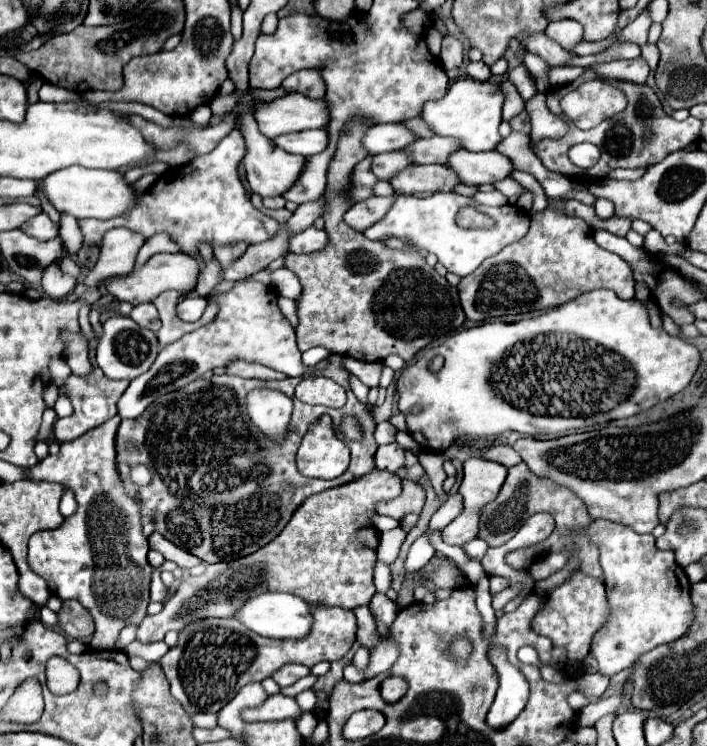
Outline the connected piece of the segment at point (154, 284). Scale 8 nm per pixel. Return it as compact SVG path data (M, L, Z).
M167 253L167 255L153 255L147 259L147 263L133 271L131 275L117 275L117 277L109 277L105 281L105 289L117 299L117 301L127 301L131 305L141 305L141 303L149 303L153 297L157 297L163 291L175 289L181 293L191 293L195 289L195 281L197 281L197 269L199 263L193 257L187 257L185 253Z

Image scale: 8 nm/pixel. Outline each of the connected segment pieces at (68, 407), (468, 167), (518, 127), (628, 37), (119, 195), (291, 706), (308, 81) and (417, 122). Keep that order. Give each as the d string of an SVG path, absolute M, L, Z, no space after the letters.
M60 393L54 405L54 410L58 418L70 416L73 413L73 407L70 400L64 393Z
M457 151L449 157L445 165L457 173L463 185L495 183L497 179L503 179L513 171L513 163L497 151L483 153Z
M523 111L521 115L517 115L517 117L513 117L511 121L509 121L509 125L511 125L511 129L513 131L523 131L523 133L527 133L529 135L529 115Z
M643 11L633 23L629 23L619 35L617 39L613 41L613 45L617 43L635 43L639 47L643 47L647 43L647 31L651 27L651 19L649 19L649 13Z
M67 167L49 173L45 179L41 179L41 195L45 195L45 199L61 215L73 215L75 219L111 219L115 215L121 215L127 207L133 205L133 201L137 201L133 187L123 179L121 173L85 167Z
M281 693L269 697L257 709L243 711L245 721L283 721L283 719L297 721L299 715L303 715L303 709L297 705L297 701L293 697L285 697Z
M297 71L293 75L289 75L281 87L295 91L295 93L303 93L309 99L323 99L325 97L325 83L321 81L317 71Z
M415 117L415 119L409 119L409 121L405 121L403 123L411 133L415 133L417 137L429 137L431 133L429 133L429 129L425 129L425 123L419 119L419 117Z

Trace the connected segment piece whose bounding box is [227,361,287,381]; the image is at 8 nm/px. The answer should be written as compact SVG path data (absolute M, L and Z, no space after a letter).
M243 361L229 365L227 373L229 375L239 375L239 377L249 377L249 379L263 379L263 381L285 379L287 377L279 371L273 371L273 369L267 369L267 367L261 367L261 365L253 365L253 363L243 363Z

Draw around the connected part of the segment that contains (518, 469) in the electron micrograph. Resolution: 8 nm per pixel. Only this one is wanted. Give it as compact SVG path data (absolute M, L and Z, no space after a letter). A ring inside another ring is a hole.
M519 463L519 465L509 469L509 475L507 475L507 479L505 479L505 483L501 487L501 493L497 495L495 501L485 505L485 511L481 513L481 519L479 519L479 537L485 539L489 547L499 547L517 533L517 529L521 527L521 523L527 517L531 517L535 513L541 513L541 511L553 515L553 519L555 519L553 533L546 540L533 547L511 552L506 557L507 563L513 569L526 571L539 553L540 555L545 555L548 552L561 551L565 547L565 543L579 543L581 549L577 549L577 557L581 557L581 567L579 567L581 573L591 575L591 577L595 575L597 579L603 581L603 571L601 571L599 557L597 557L599 551L585 533L587 527L593 523L593 517L589 517L587 505L571 489L567 489L567 487L563 487L563 485L551 481L551 479L533 475L531 469L525 463Z

